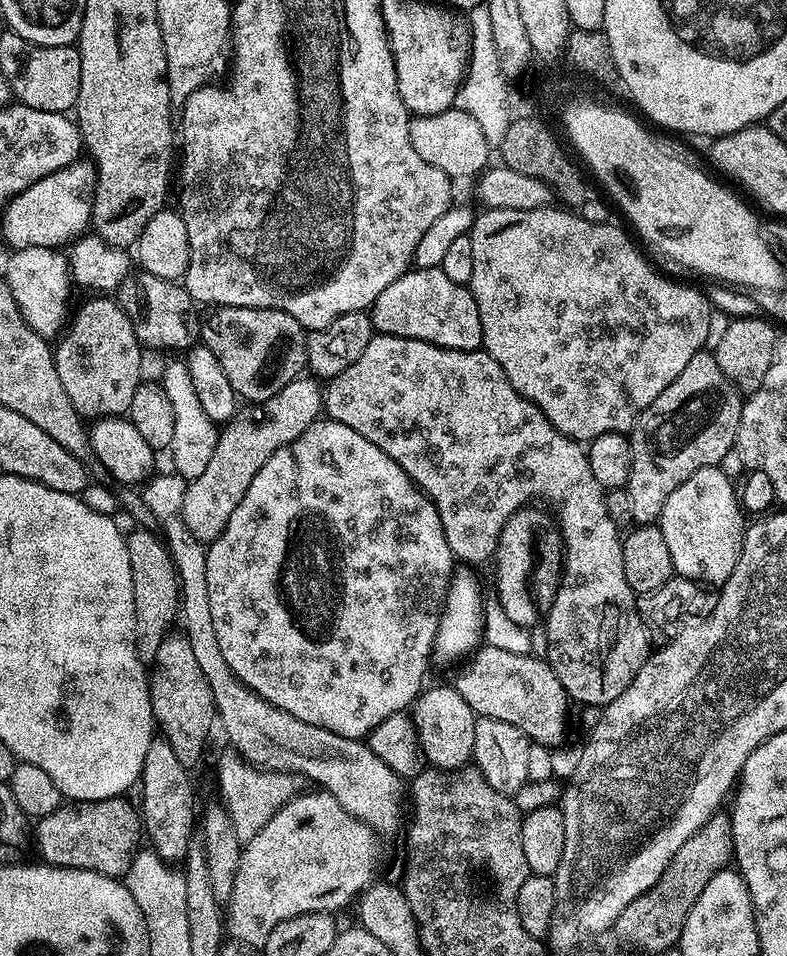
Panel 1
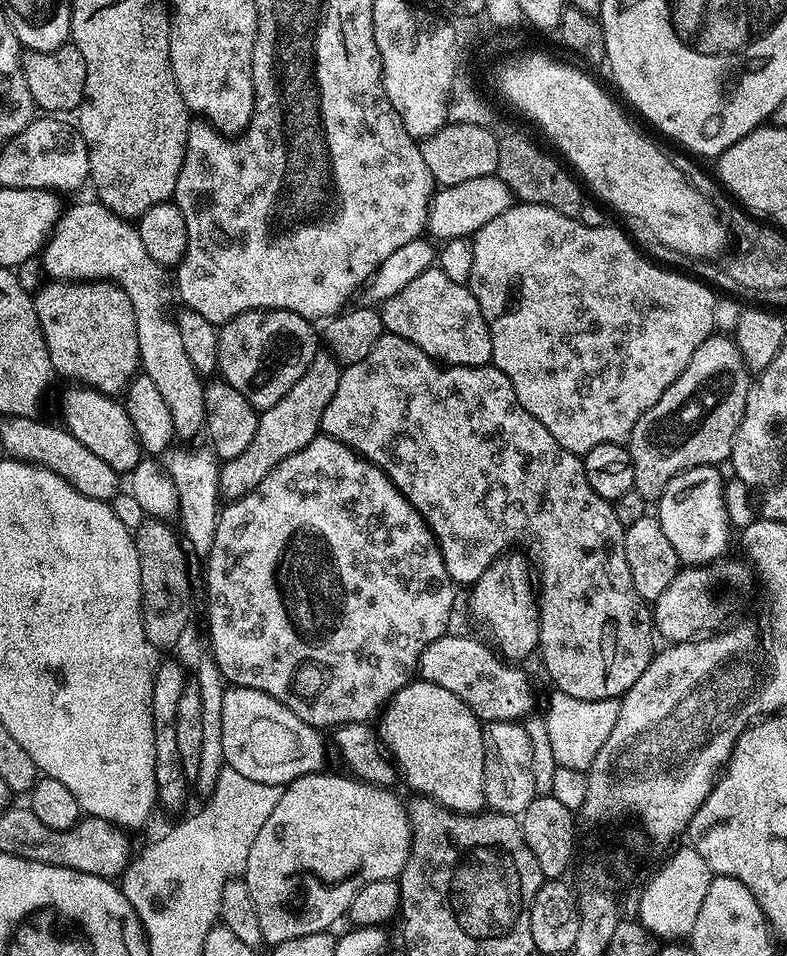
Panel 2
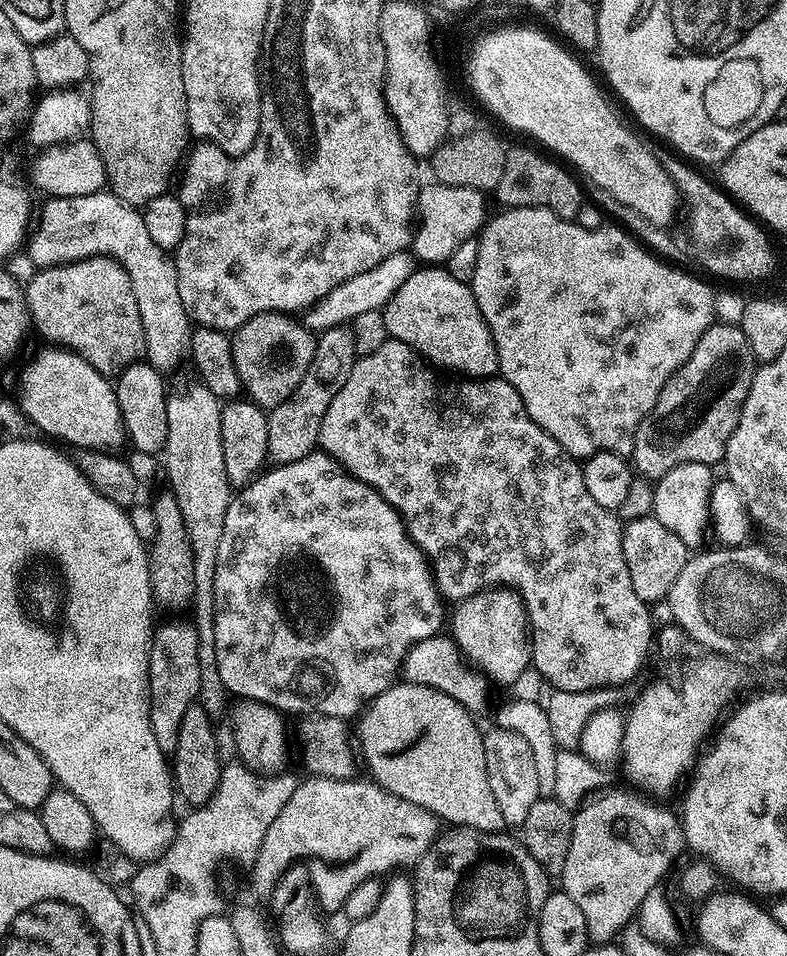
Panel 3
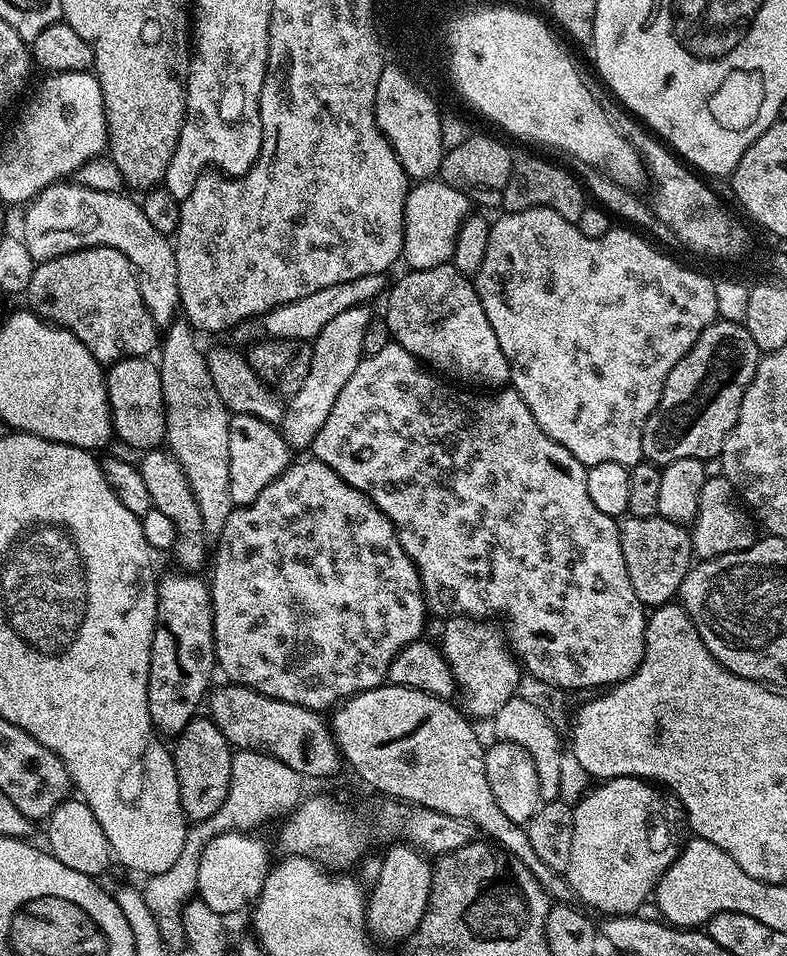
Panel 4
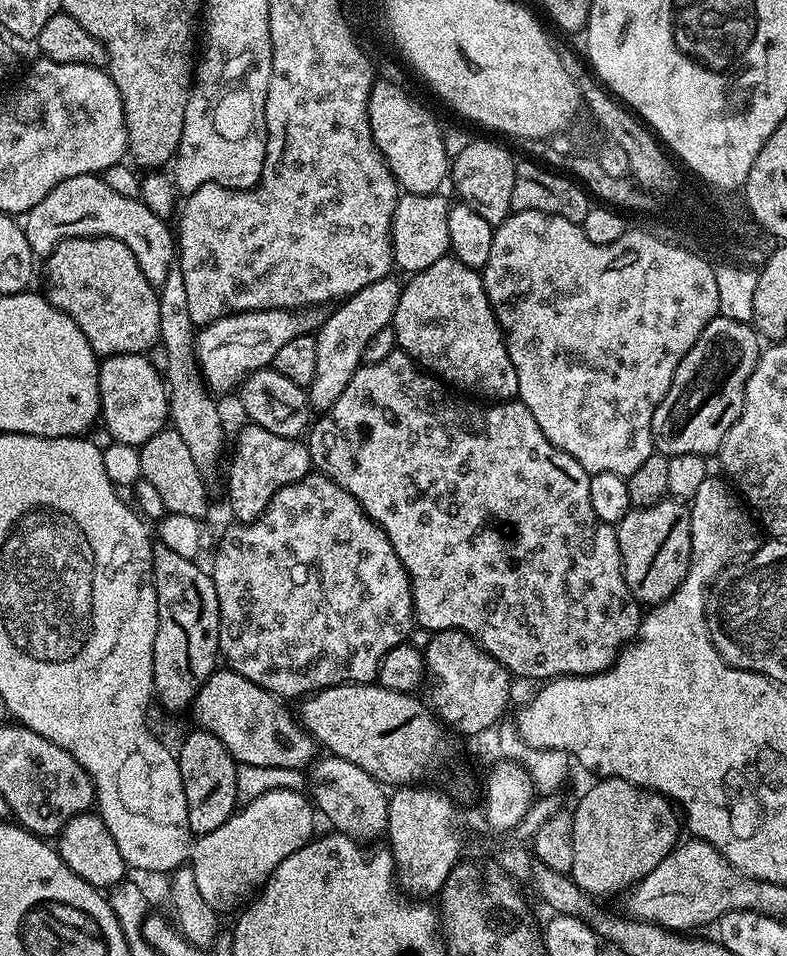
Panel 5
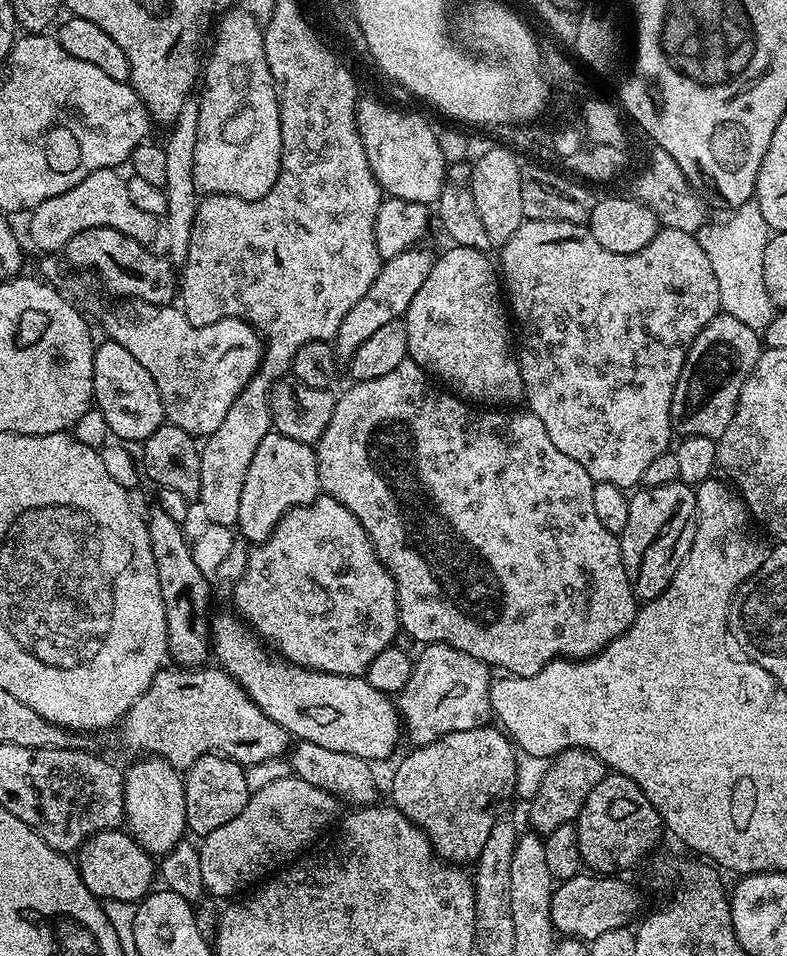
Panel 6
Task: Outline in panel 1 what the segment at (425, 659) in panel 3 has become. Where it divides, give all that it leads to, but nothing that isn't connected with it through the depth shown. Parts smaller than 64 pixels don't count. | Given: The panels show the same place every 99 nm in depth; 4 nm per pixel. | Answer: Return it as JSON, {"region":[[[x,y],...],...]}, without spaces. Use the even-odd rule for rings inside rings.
{"region":[[[480,646],[471,653],[468,662],[469,664],[457,674],[454,686],[458,690],[458,694],[462,694],[462,698],[466,698],[466,702],[477,716],[498,718],[498,722],[510,722],[510,726],[518,726],[518,730],[525,732],[529,740],[537,744],[554,745],[555,740],[564,732],[565,701],[560,699],[564,696],[564,687],[562,682],[558,682],[547,659],[540,657],[539,660],[536,654],[524,655],[489,646]]]}

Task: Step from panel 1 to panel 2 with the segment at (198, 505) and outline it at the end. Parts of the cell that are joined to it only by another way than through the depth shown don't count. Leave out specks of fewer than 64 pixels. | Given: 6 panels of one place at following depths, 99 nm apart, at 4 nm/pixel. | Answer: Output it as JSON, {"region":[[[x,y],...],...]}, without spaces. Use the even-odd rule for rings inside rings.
{"region":[[[317,351],[306,374],[302,374],[302,378],[298,378],[298,382],[290,386],[288,393],[274,402],[274,406],[259,413],[260,421],[258,428],[254,430],[254,442],[250,442],[250,446],[246,446],[246,450],[242,450],[242,454],[238,454],[236,458],[230,458],[219,465],[219,495],[225,501],[235,502],[246,493],[253,492],[258,482],[262,482],[262,478],[270,474],[270,470],[274,470],[283,460],[290,458],[290,454],[302,450],[311,440],[316,439],[320,432],[322,414],[326,406],[330,406],[334,390],[338,390],[341,371],[341,365],[327,351]]]}

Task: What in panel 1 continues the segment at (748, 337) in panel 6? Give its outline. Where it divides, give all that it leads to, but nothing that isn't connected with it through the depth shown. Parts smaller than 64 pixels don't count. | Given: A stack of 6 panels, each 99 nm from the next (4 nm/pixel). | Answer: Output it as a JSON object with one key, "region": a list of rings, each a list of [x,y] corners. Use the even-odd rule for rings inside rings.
{"region":[[[701,350],[698,354],[694,354],[694,358],[690,358],[686,370],[682,370],[682,374],[678,374],[678,378],[674,378],[674,382],[670,382],[670,386],[666,386],[666,390],[662,390],[662,394],[658,394],[658,398],[654,398],[652,405],[636,419],[636,424],[630,433],[632,441],[632,469],[630,470],[630,478],[626,487],[630,498],[634,502],[634,521],[637,525],[656,524],[662,514],[662,506],[666,506],[666,498],[670,498],[670,494],[674,494],[674,490],[678,490],[678,486],[682,486],[682,482],[686,482],[686,478],[690,478],[690,474],[694,474],[700,468],[710,468],[719,465],[726,452],[735,449],[736,435],[738,434],[738,426],[742,418],[744,401],[745,397],[740,389],[736,387],[733,380],[726,378],[726,374],[722,372],[722,366],[718,366],[715,355],[708,350]]]}

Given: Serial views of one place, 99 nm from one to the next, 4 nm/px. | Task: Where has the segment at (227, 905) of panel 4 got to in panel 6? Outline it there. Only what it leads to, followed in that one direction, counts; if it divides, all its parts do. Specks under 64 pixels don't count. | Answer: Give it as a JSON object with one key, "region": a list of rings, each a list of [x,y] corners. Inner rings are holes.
{"region":[[[297,776],[279,779],[277,782],[270,782],[269,786],[255,789],[241,814],[238,814],[233,821],[226,822],[224,826],[220,826],[208,836],[203,837],[199,845],[205,891],[215,899],[224,900],[224,897],[232,896],[252,883],[255,885],[259,881],[259,874],[264,873],[266,868],[272,864],[283,865],[307,849],[327,824],[329,818],[333,816],[336,804],[338,805],[338,802],[334,796],[326,791],[318,790],[317,787],[311,786],[310,783]]]}

